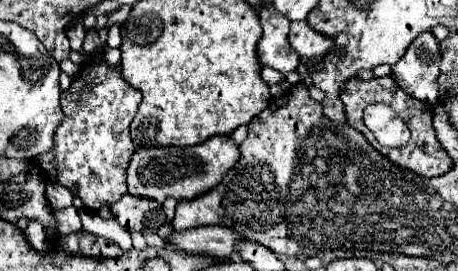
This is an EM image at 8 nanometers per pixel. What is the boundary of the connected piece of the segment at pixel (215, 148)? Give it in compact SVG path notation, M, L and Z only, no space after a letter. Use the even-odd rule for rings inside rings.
M214 135L194 147L152 147L136 151L128 167L128 193L162 203L166 197L192 199L212 187L238 163L240 147L230 135Z

